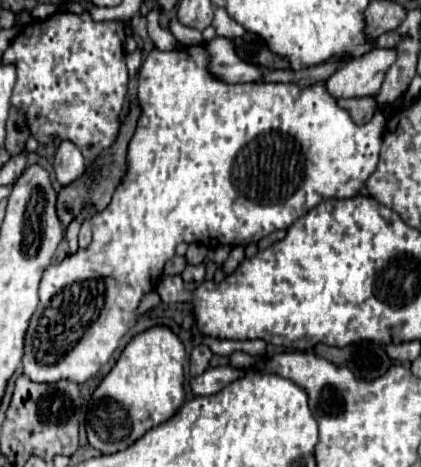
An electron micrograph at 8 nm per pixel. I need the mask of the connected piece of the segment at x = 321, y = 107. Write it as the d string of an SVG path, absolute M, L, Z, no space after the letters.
M203 44L197 46L185 46L181 50L171 52L159 52L157 48L147 56L147 60L141 66L139 72L139 106L141 116L137 122L137 130L133 134L133 140L129 144L129 170L127 178L119 184L119 190L115 192L115 198L109 202L109 206L95 214L91 218L93 224L93 242L87 250L79 250L77 254L65 258L57 266L49 266L43 272L41 284L39 284L39 306L35 314L31 316L27 334L25 334L25 348L23 348L23 374L33 382L45 382L45 384L57 384L61 380L69 380L75 384L83 384L91 376L97 374L97 370L107 364L113 350L117 348L119 340L125 336L125 332L135 322L135 308L139 300L155 290L155 282L163 274L163 266L167 260L175 256L175 246L179 242L197 242L207 248L223 246L223 244L241 244L247 246L249 242L259 242L263 236L289 228L297 218L305 216L311 208L315 208L319 202L329 198L353 198L359 194L359 190L365 186L367 178L375 172L379 162L379 148L383 140L383 128L385 128L385 116L377 112L367 124L355 124L347 110L343 110L337 100L329 94L325 82L317 82L313 86L297 86L297 84L283 84L283 82L253 82L253 84L229 84L217 78L209 72L209 54Z

